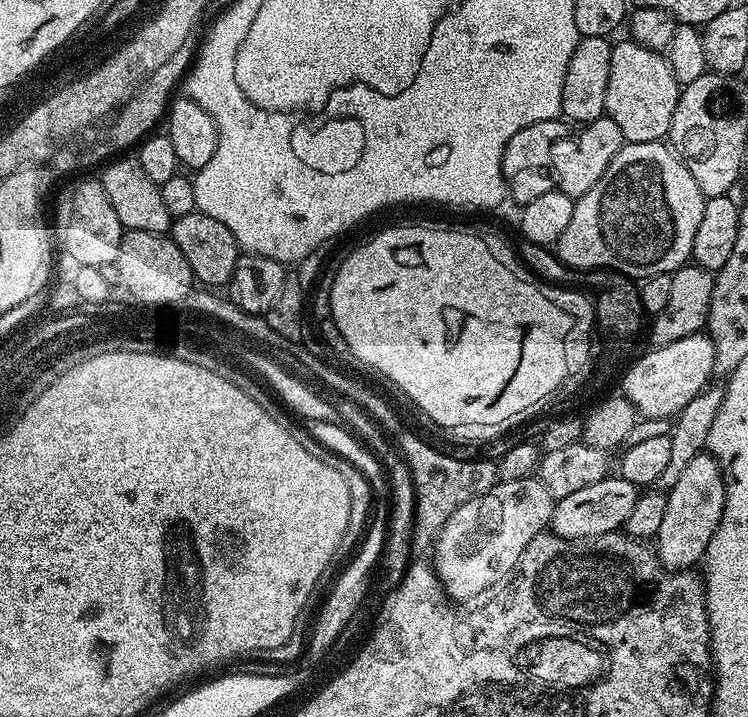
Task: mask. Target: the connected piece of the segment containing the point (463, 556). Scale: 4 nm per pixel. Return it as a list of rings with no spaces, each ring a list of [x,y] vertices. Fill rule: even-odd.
[[[536,474],[500,480],[486,494],[458,506],[442,526],[430,553],[430,563],[445,593],[453,601],[472,600],[508,571],[509,575],[519,565],[526,546],[551,525],[553,507],[550,490]]]

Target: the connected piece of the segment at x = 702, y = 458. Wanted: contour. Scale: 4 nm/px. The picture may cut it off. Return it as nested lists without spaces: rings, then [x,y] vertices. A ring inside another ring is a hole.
[[[707,451],[699,452],[668,491],[666,514],[654,538],[655,554],[665,569],[692,570],[703,561],[706,546],[710,546],[710,538],[714,538],[722,522],[725,502],[724,471],[715,456]]]

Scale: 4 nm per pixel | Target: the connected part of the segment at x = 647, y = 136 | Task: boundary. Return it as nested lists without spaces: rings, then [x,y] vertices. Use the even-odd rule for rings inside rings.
[[[631,38],[612,44],[604,111],[618,125],[618,130],[622,130],[627,143],[654,142],[667,137],[681,87],[679,78],[661,53],[643,48]]]

